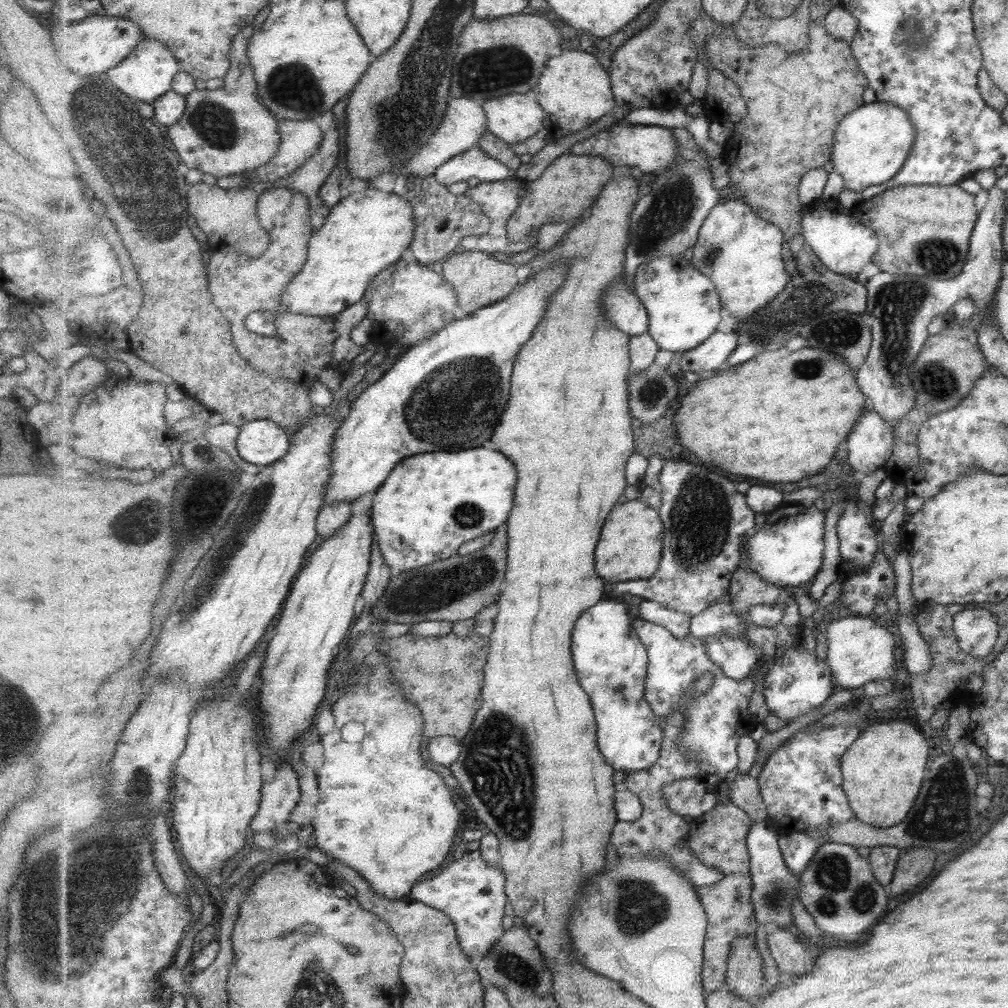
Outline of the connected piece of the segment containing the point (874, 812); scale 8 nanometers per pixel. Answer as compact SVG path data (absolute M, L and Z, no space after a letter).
M864 724L859 740L843 757L844 789L855 816L874 828L890 828L906 818L921 786L927 764L927 742L909 724Z

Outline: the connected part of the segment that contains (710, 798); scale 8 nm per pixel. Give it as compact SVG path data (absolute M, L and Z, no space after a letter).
M694 778L678 780L666 786L663 792L667 808L681 816L700 817L720 803L715 791Z

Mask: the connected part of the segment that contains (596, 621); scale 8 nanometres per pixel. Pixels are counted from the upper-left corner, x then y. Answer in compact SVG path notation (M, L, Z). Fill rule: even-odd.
M605 598L599 604L589 608L576 623L572 638L574 665L583 689L589 694L598 722L598 741L601 752L615 770L626 774L638 770L649 770L658 762L663 741L664 722L654 712L646 699L646 684L650 657L647 647L639 638L629 616L629 608L622 600Z

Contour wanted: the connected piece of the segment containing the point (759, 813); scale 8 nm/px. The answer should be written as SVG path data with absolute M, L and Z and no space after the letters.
M737 774L730 783L730 800L739 805L754 822L768 820L768 806L761 794L760 782L747 774Z

